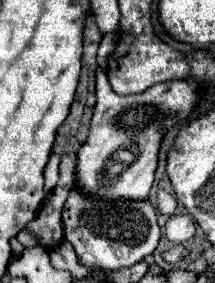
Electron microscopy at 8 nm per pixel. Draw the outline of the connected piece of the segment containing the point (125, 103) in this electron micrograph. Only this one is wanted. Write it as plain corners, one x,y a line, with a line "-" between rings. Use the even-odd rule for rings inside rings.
96,67
96,105
90,119
90,133
86,143
78,151
76,161
76,189
86,197
100,201
146,201
154,183
154,171
158,163
158,149
164,129
184,121
198,101
198,83
190,79
158,83
136,95
118,95
112,91
104,67

